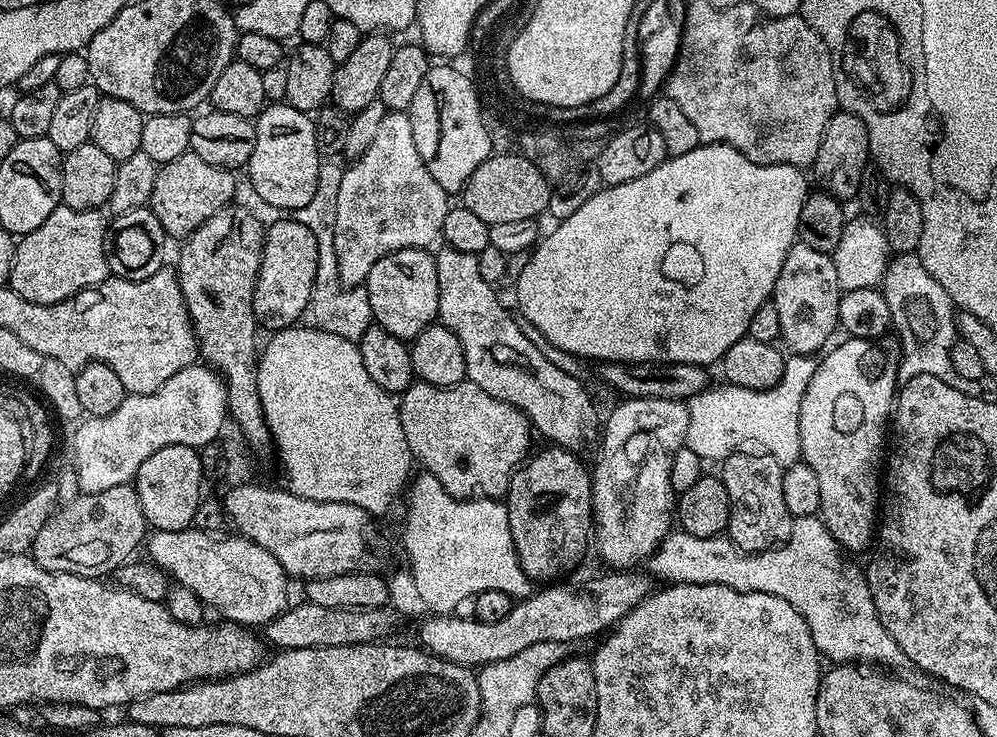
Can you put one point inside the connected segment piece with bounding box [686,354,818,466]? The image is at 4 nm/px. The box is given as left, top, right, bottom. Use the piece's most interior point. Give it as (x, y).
(721, 421)

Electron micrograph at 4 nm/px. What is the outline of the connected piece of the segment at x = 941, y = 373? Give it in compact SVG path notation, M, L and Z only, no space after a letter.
M895 255L884 272L882 291L886 298L886 306L890 306L892 328L900 335L899 379L905 381L918 378L922 374L930 374L930 378L940 378L942 382L952 384L954 390L962 390L962 394L980 396L981 385L959 379L950 362L950 350L958 339L957 313L946 290L942 290L942 286L938 286L938 282L930 278L930 270L922 266L919 255Z

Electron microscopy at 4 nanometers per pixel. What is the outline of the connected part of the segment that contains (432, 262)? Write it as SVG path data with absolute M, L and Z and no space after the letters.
M403 248L374 262L366 289L373 321L405 342L411 342L439 317L436 257L428 248Z

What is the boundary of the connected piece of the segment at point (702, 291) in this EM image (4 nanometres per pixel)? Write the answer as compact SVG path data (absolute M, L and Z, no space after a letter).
M701 143L700 147L690 150L690 154L682 154L681 156L668 156L658 166L654 166L654 170L650 170L650 174L642 174L642 178L634 178L634 182L622 182L621 184L609 184L601 187L600 191L594 194L594 198L590 198L590 202L585 202L579 208L574 210L574 214L570 214L570 218L559 221L555 225L556 229L552 233L545 235L533 247L529 254L529 261L522 269L519 275L514 293L516 300L520 303L519 315L525 321L529 320L546 339L553 345L553 349L569 352L570 355L583 358L585 361L596 360L595 362L611 362L614 364L698 364L701 366L712 366L723 360L726 350L730 350L730 346L734 346L734 342L738 342L743 336L747 336L748 327L750 326L750 318L754 318L754 314L758 310L758 306L769 303L772 298L772 291L778 282L778 274L782 270L782 262L786 262L786 254L791 250L792 245L797 243L798 237L798 218L802 214L802 202L808 197L810 185L804 181L805 173L799 168L795 168L792 164L755 164L750 162L750 158L746 158L738 150L734 150L728 144L706 144Z

